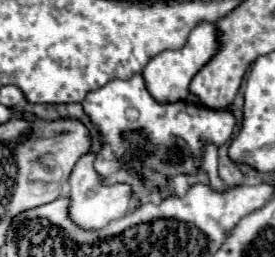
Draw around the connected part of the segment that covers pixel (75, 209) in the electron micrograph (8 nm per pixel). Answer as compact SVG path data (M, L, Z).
M98 151L86 153L74 167L72 175L70 175L70 189L68 189L68 197L70 197L70 217L76 225L80 225L82 229L102 229L104 225L108 225L114 219L120 219L122 215L128 213L128 209L134 205L132 199L132 187L128 187L128 183L114 183L114 185L106 185L104 179L100 179L98 171L94 169L94 159L96 159Z

